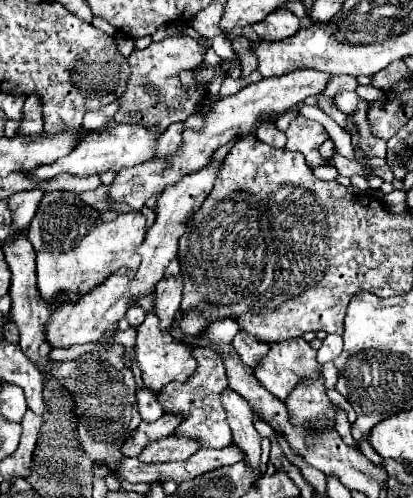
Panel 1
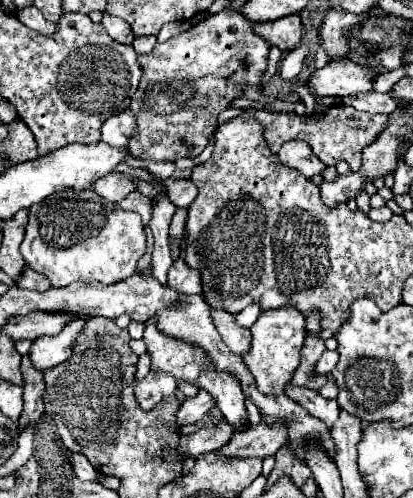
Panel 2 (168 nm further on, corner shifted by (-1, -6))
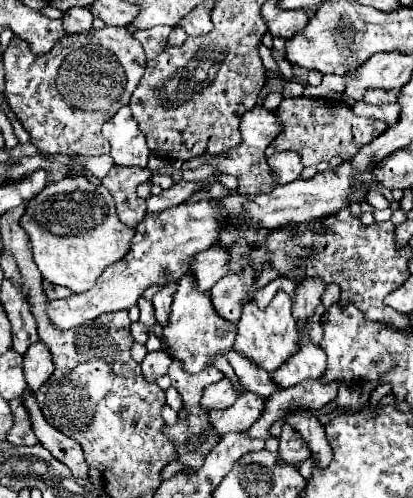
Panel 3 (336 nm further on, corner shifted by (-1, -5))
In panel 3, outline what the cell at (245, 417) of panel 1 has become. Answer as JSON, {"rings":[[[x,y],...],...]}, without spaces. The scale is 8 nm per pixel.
{"rings":[[[185,273],[177,281],[177,291],[175,291],[171,309],[173,309],[171,321],[167,327],[163,327],[163,333],[165,333],[165,341],[169,345],[171,357],[181,359],[185,371],[199,373],[203,367],[211,365],[213,353],[223,353],[227,349],[233,349],[233,341],[235,341],[235,333],[237,333],[235,325],[225,323],[225,319],[221,319],[217,315],[217,311],[213,311],[209,291],[199,291],[191,273]]]}

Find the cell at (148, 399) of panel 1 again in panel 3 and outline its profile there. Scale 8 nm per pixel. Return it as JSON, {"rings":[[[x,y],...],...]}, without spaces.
{"rings":[[[159,349],[155,353],[147,353],[143,359],[143,375],[147,381],[155,381],[157,377],[165,375],[169,365],[173,359],[169,359],[169,355],[165,355],[165,349]]]}

